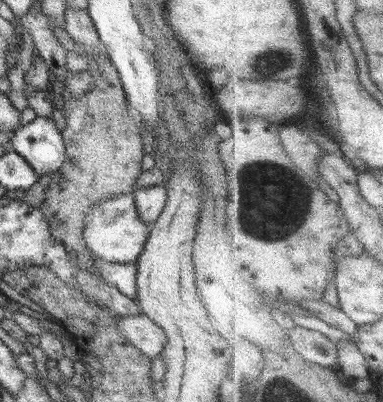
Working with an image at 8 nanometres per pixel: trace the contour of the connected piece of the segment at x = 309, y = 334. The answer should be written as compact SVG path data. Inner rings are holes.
M297 326L291 330L292 341L299 353L310 362L327 368L339 366L339 346L328 335Z

